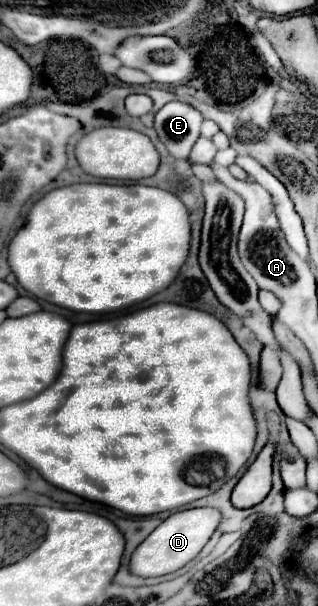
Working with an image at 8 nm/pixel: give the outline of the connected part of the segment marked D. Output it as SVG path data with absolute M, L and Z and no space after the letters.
M214 507L186 509L186 511L178 511L178 513L170 515L132 553L130 571L134 575L140 575L140 577L160 577L160 575L168 575L168 573L178 571L180 567L190 563L202 551L202 547L210 541L210 537L218 529L220 521L222 521L222 513Z

